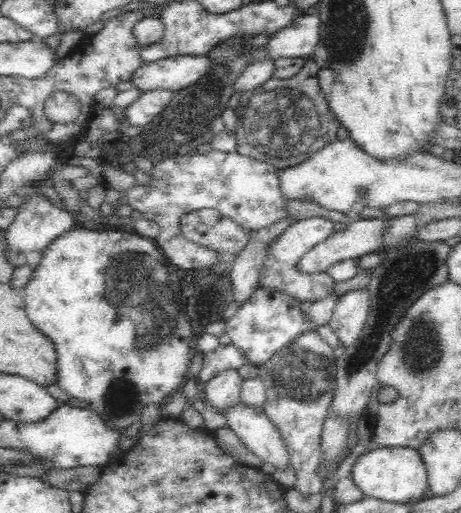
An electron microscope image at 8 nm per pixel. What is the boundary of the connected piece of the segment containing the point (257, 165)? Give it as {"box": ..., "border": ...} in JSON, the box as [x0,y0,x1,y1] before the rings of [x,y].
{"box":[124,142,287,270],"border":[[[211,142],[200,144],[193,148],[188,154],[162,159],[153,164],[152,183],[150,186],[134,185],[124,191],[124,200],[132,208],[139,210],[143,216],[159,224],[161,230],[158,232],[156,243],[164,253],[167,262],[178,269],[196,270],[210,267],[220,261],[222,250],[212,250],[200,246],[188,240],[181,232],[180,219],[186,213],[200,209],[214,209],[223,215],[230,217],[242,229],[252,232],[278,222],[287,216],[287,204],[280,193],[280,181],[278,181],[278,168],[275,165],[258,159],[242,156],[238,151],[231,153],[213,149]]]}

